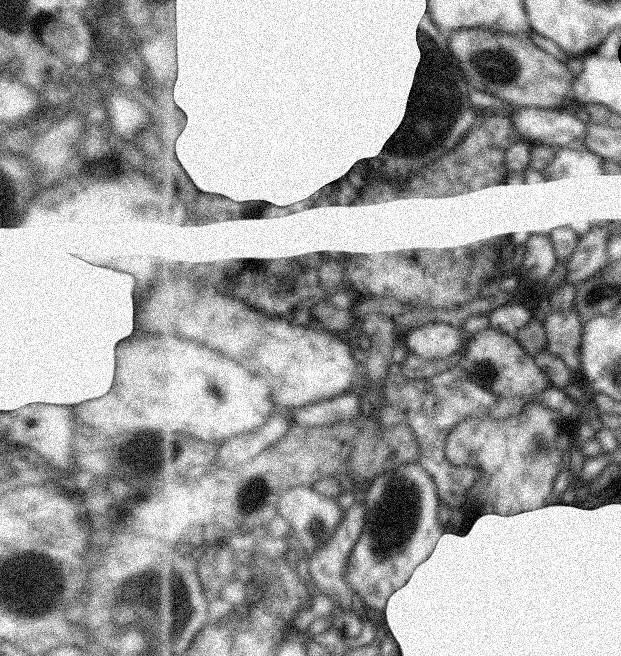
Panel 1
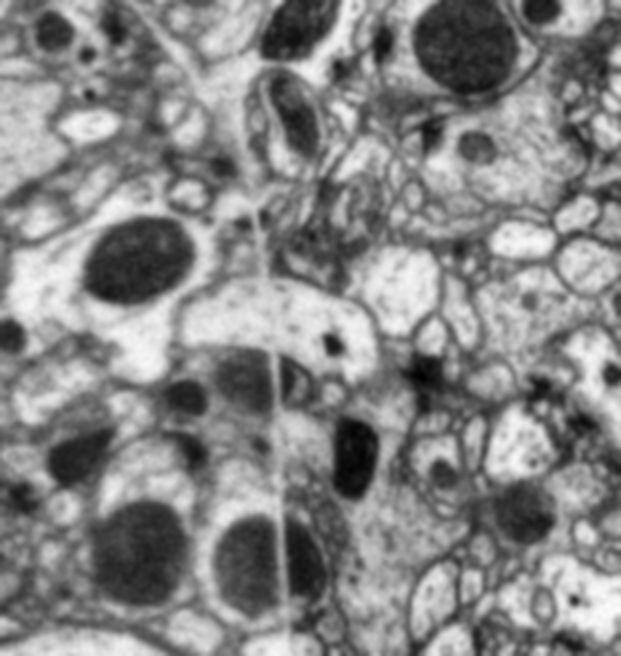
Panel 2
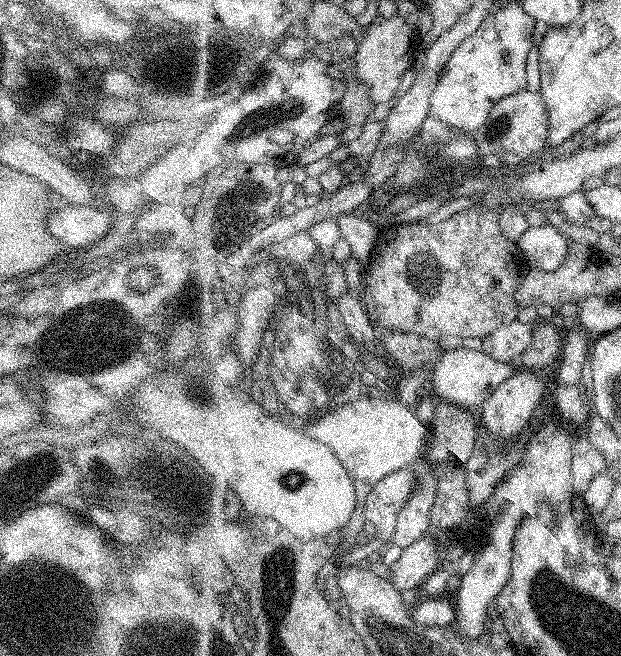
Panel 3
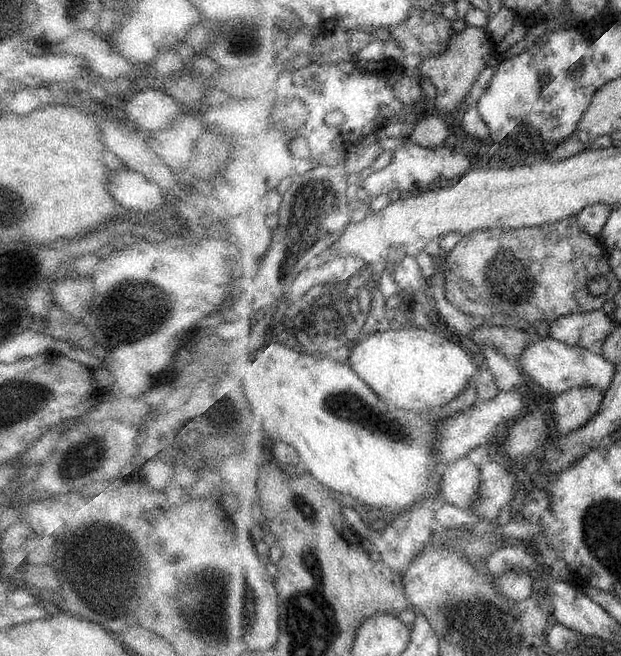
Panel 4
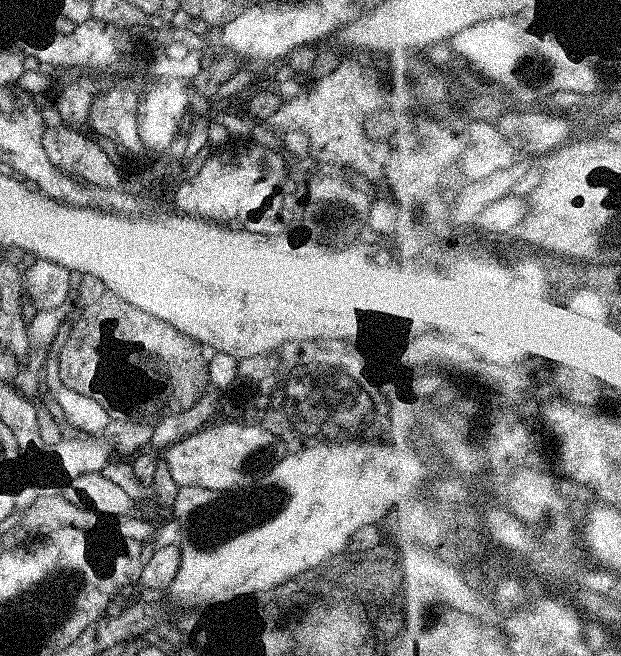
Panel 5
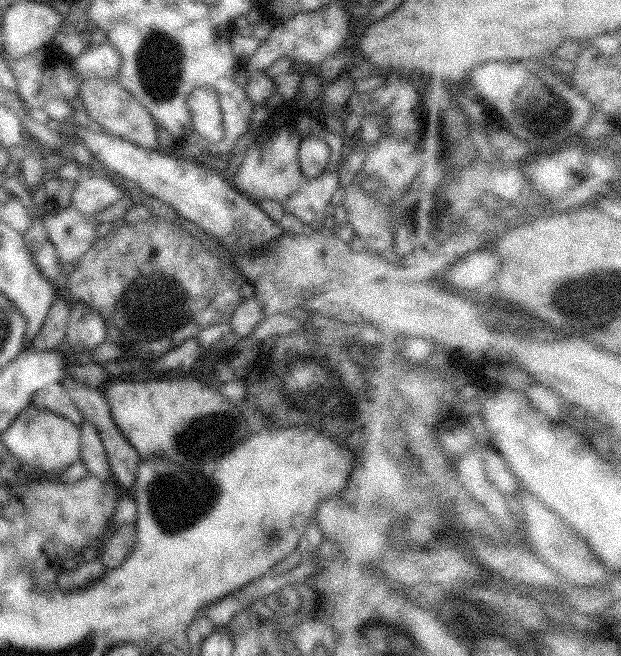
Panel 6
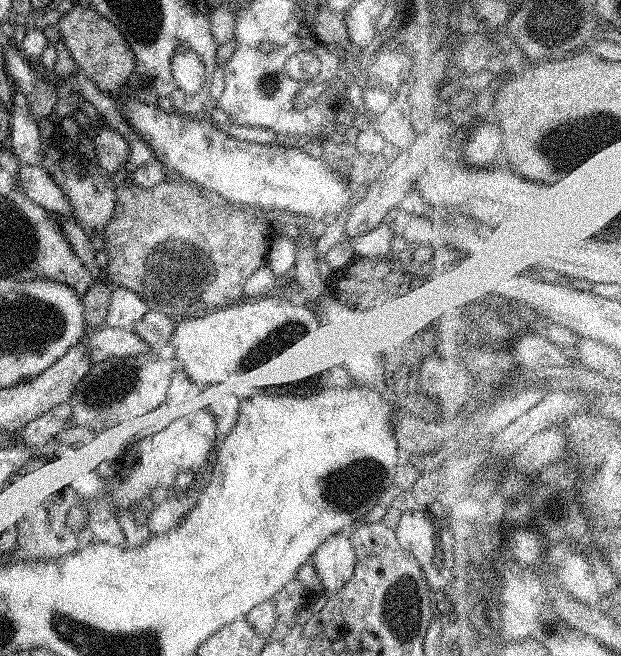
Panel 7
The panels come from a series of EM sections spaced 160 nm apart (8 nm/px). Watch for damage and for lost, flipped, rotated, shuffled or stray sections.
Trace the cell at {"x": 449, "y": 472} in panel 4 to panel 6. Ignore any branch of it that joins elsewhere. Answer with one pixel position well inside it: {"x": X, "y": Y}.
{"x": 121, "y": 541}

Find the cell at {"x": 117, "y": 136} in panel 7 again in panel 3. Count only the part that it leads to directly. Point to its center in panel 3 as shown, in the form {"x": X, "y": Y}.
{"x": 545, "y": 248}

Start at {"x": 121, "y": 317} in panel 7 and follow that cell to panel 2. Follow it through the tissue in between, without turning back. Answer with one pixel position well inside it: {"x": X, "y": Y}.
{"x": 583, "y": 210}

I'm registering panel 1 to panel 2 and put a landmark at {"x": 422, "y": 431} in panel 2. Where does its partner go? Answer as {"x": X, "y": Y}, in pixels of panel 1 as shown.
{"x": 316, "y": 496}

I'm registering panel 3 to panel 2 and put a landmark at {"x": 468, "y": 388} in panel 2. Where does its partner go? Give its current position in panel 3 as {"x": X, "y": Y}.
{"x": 402, "y": 533}

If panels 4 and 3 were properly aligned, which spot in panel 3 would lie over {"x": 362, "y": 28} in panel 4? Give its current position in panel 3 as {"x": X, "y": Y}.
{"x": 295, "y": 48}

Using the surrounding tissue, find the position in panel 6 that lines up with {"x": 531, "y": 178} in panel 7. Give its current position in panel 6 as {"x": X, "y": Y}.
{"x": 508, "y": 322}

